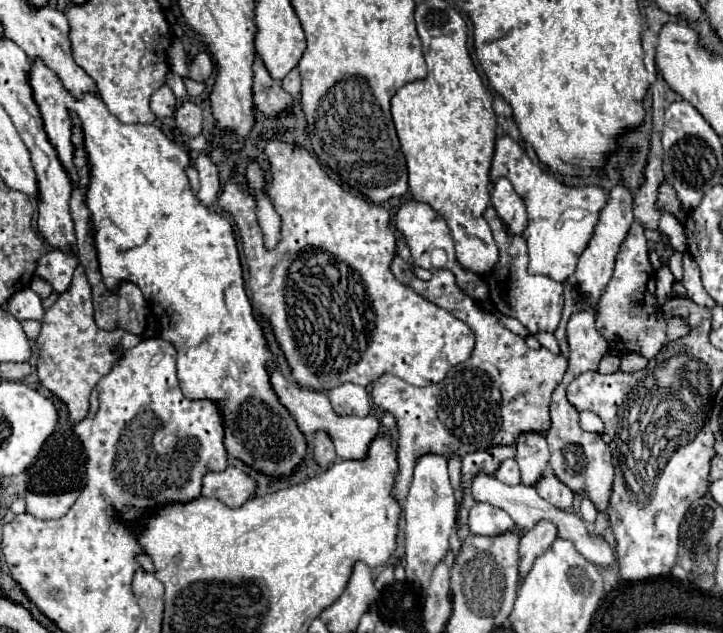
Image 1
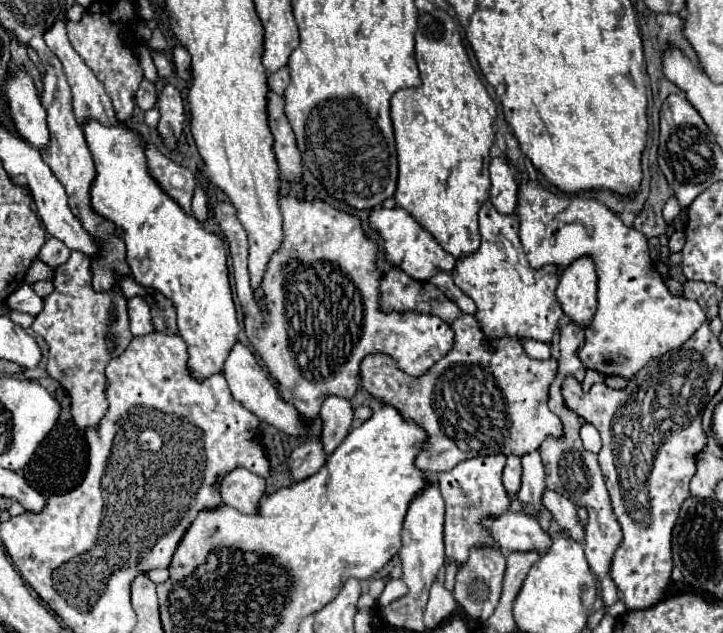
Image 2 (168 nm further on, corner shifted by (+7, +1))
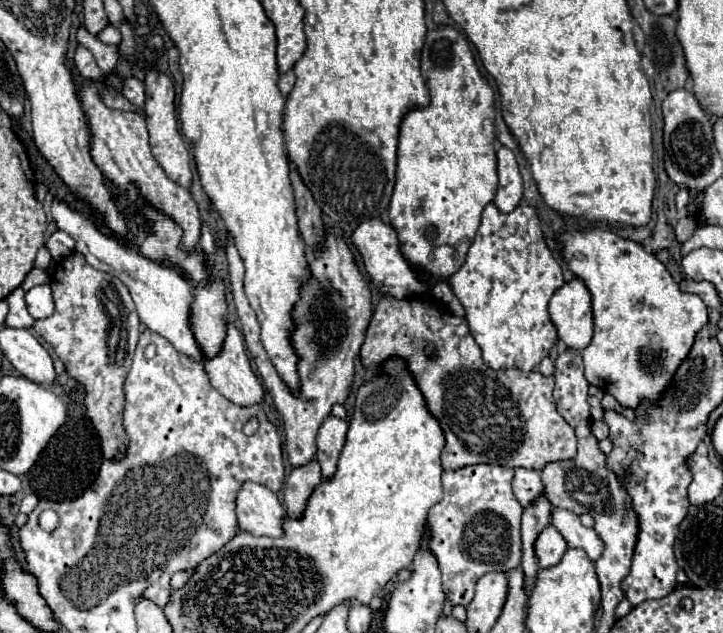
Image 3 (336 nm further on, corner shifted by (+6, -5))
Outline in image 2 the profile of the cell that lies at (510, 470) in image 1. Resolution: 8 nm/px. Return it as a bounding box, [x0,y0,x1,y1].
[503,455,521,495]

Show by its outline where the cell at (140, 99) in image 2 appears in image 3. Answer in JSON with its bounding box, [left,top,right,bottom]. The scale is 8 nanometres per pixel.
[122,79,146,107]

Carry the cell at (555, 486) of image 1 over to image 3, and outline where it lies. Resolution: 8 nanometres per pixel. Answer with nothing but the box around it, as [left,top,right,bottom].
[550,507,602,561]

